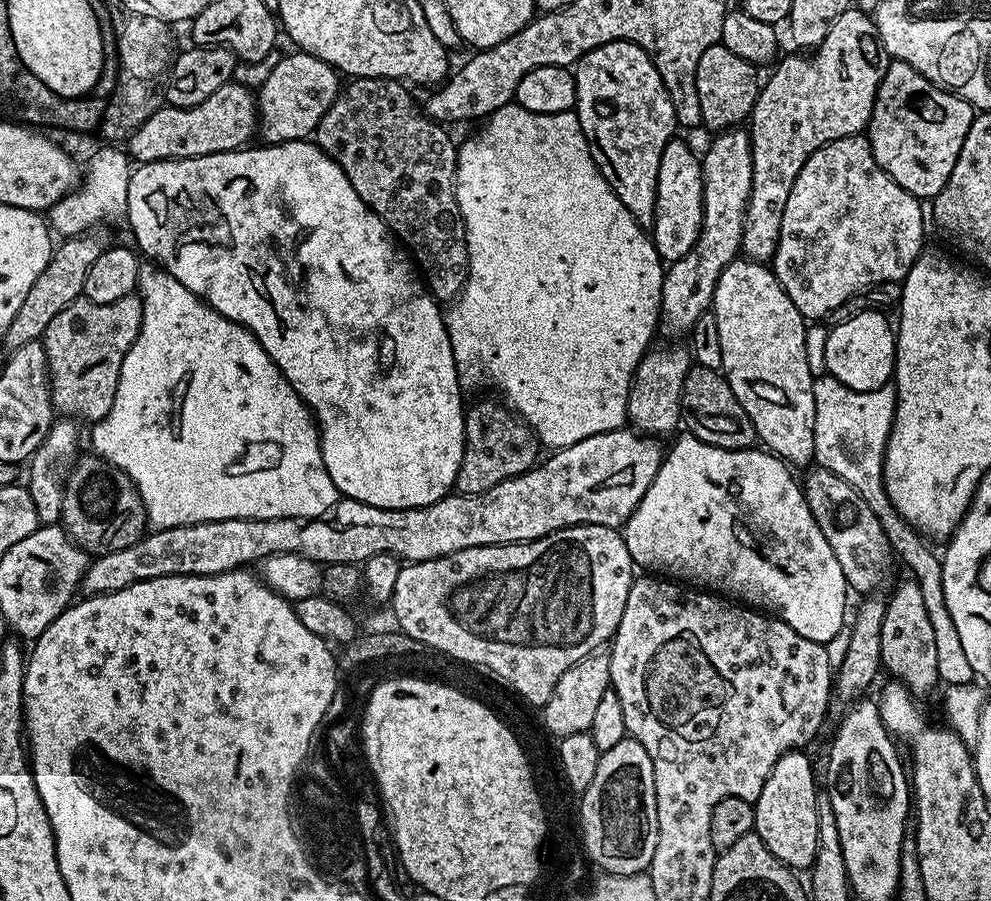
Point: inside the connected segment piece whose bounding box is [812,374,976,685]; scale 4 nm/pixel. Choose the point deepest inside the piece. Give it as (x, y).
(851, 428)

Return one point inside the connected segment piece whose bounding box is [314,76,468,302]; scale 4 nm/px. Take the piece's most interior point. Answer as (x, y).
(402, 162)

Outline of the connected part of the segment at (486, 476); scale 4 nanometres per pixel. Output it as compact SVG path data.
M480 400L464 414L464 453L458 466L454 485L459 495L482 494L498 482L506 482L515 476L535 468L536 455L542 452L537 433L533 432L511 408L492 400Z

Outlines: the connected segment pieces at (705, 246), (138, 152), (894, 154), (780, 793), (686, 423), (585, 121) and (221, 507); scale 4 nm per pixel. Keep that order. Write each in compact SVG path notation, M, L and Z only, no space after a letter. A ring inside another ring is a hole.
M737 126L713 135L711 139L712 145L702 152L704 169L700 233L685 256L667 265L662 282L658 328L668 336L687 337L691 333L694 322L698 322L701 314L712 307L714 286L718 286L722 270L741 255L740 243L754 174L752 138L743 127Z
M235 82L223 84L206 102L198 102L198 106L189 108L173 108L165 106L155 114L127 141L126 148L133 161L140 164L149 164L159 160L181 160L182 158L194 158L195 156L205 156L215 152L234 152L249 143L248 140L258 132L258 109L256 107L256 96L253 89L242 86Z
M892 60L886 74L880 79L866 135L872 143L872 153L878 166L882 166L882 170L886 170L886 174L890 174L890 178L902 186L902 190L917 198L931 198L940 193L942 186L946 186L946 178L950 178L954 162L958 162L958 154L972 125L973 115L974 109L967 100L932 83L921 72L914 70L914 66L901 60Z
M804 750L787 752L770 770L762 794L754 802L756 810L755 835L762 838L766 850L788 868L811 869L818 850L818 814L816 813L816 776L812 773L809 753Z
M689 368L680 402L683 427L702 442L726 450L742 450L757 443L754 422L750 422L746 410L742 410L738 398L734 398L734 390L730 390L728 380L717 369Z
M615 40L590 50L574 65L574 119L582 126L598 170L610 182L618 202L642 226L656 218L656 187L662 150L678 132L670 94L646 50L628 40Z
M144 262L140 266L140 283L138 295L142 302L142 326L134 346L122 362L118 378L118 390L114 394L114 406L106 418L95 421L92 432L91 451L100 459L111 464L113 469L126 473L136 484L138 494L144 503L144 513L148 515L148 524L153 529L177 528L187 524L214 522L226 518L302 518L313 520L336 504L338 493L330 474L324 471L324 459L320 449L320 429L312 411L306 407L304 400L290 387L276 363L262 350L258 338L249 328L243 328L238 322L230 322L218 310L209 306L208 301L194 295L178 278L165 272L163 268Z

